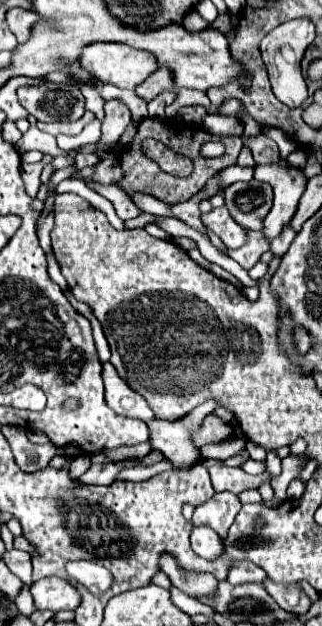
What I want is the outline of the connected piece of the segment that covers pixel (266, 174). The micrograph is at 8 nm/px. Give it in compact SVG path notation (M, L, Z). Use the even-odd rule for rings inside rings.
M282 160L280 164L256 166L254 178L268 182L274 190L274 206L264 218L264 228L262 228L264 238L274 240L294 216L298 198L306 188L306 178L298 168L292 168L286 160Z

